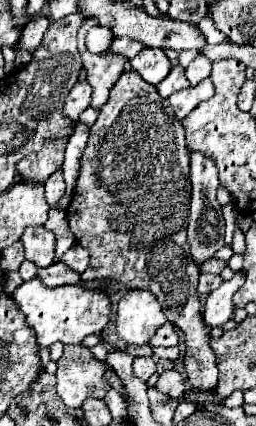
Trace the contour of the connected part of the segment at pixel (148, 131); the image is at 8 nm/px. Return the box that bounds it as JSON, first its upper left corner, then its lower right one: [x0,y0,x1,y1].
[68,70,218,390]

